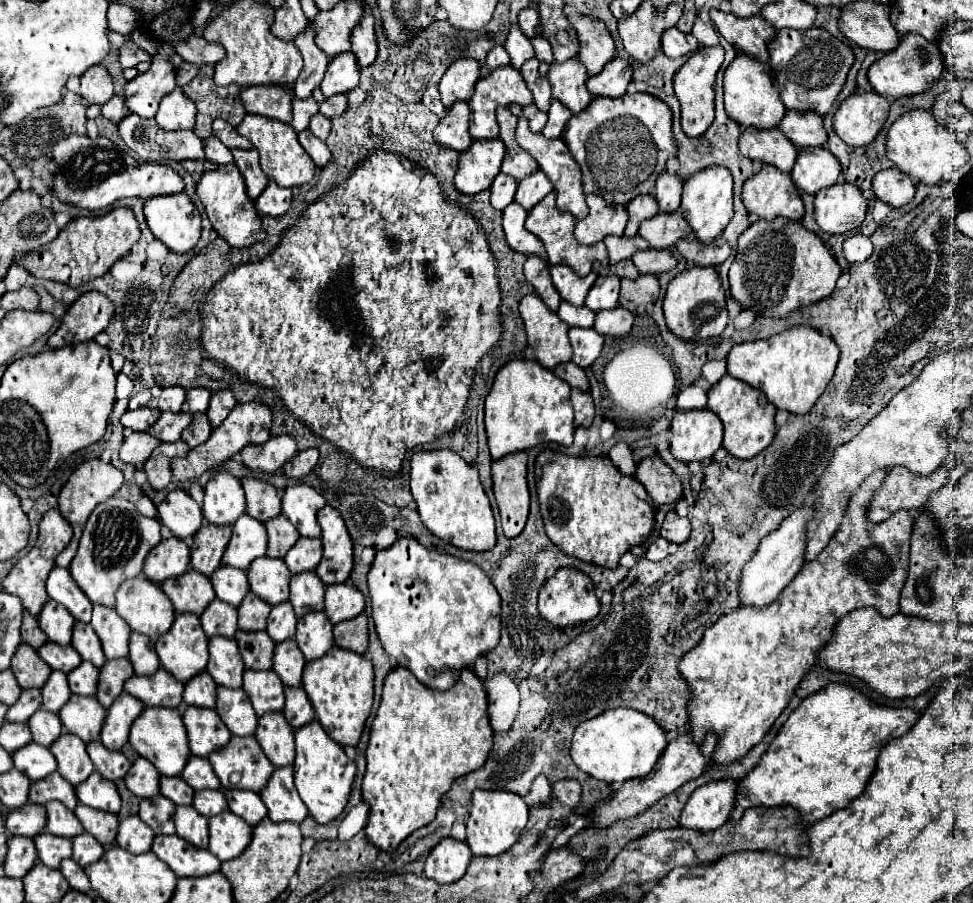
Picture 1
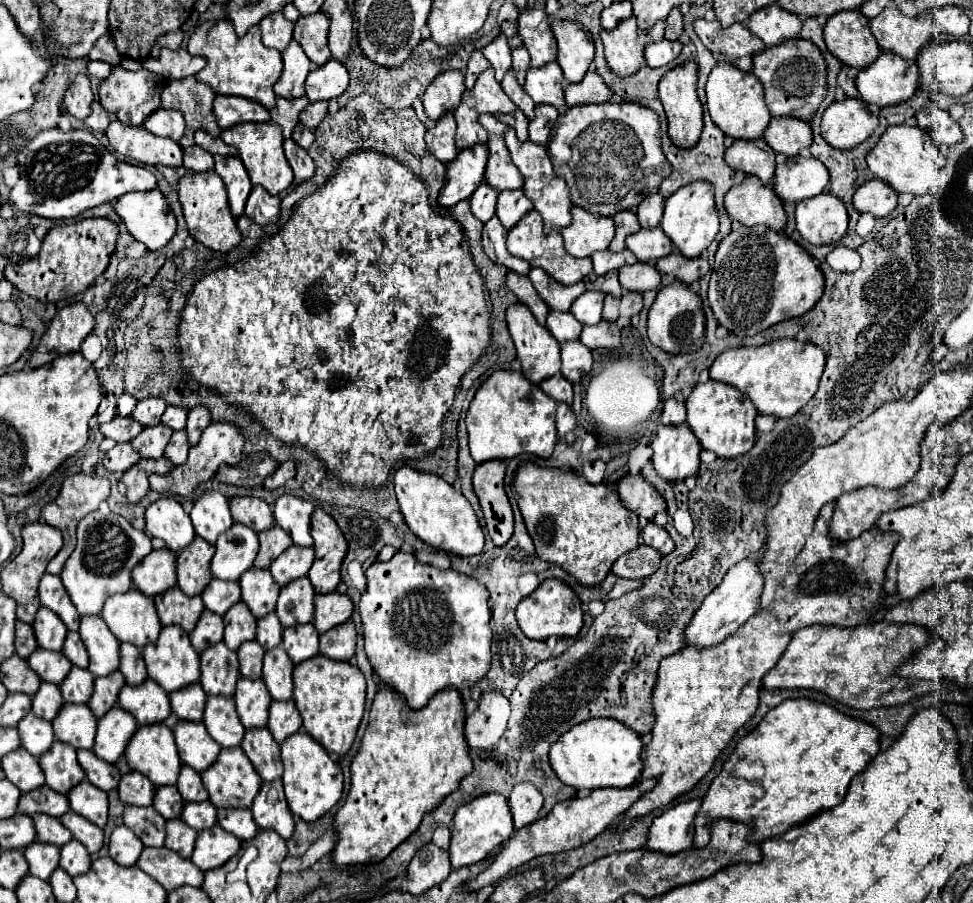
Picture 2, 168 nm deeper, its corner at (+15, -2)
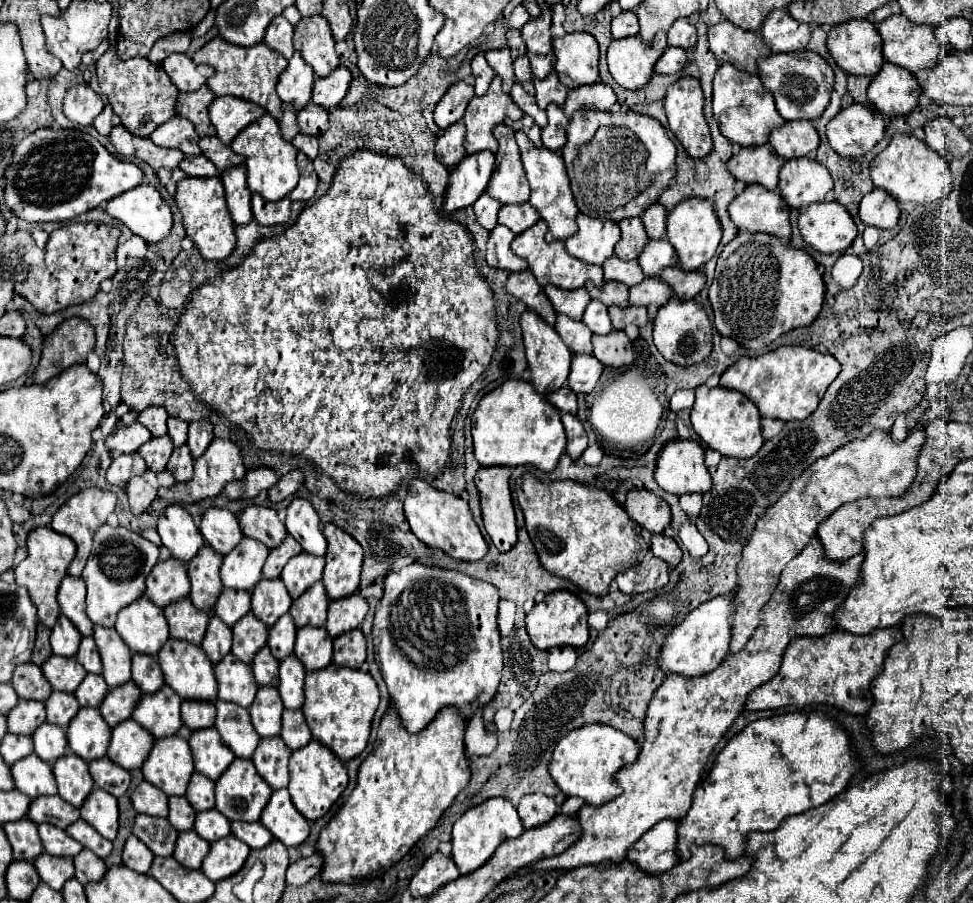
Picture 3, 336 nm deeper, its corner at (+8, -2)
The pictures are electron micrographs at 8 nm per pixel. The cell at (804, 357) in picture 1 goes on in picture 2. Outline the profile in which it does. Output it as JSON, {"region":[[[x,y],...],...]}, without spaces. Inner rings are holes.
{"region":[[[776,339],[758,347],[726,349],[712,363],[710,379],[728,383],[746,393],[762,415],[792,417],[816,393],[824,363],[826,353],[814,343],[800,343],[796,339]]]}

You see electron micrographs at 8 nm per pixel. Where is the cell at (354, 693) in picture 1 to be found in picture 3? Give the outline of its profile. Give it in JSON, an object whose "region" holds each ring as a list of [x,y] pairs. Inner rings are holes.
{"region":[[[329,665],[327,669],[307,673],[303,713],[313,739],[327,745],[343,763],[357,757],[369,741],[371,721],[379,705],[379,689],[369,673]]]}

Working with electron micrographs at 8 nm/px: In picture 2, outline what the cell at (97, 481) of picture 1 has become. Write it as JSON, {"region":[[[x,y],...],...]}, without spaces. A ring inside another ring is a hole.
{"region":[[[80,471],[80,473],[76,473],[76,475],[64,479],[58,497],[42,509],[42,521],[48,523],[48,525],[52,525],[52,527],[56,527],[56,529],[60,529],[60,531],[62,531],[62,537],[64,537],[64,545],[62,545],[60,553],[48,563],[48,569],[46,569],[48,573],[58,575],[58,573],[62,571],[66,559],[70,557],[70,553],[74,551],[74,545],[76,545],[76,525],[78,525],[78,521],[80,521],[86,513],[98,509],[98,505],[100,505],[108,495],[110,495],[110,481],[108,481],[106,477],[96,475],[96,473],[88,475],[88,473]]]}

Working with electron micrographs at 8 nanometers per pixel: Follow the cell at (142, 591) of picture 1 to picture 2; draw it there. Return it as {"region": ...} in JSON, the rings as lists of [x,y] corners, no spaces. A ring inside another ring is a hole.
{"region":[[[138,589],[108,597],[100,617],[118,641],[132,643],[138,649],[156,641],[162,629],[152,597],[144,597]]]}

